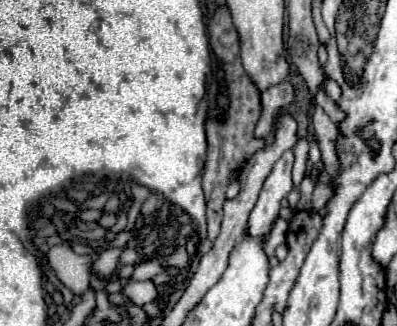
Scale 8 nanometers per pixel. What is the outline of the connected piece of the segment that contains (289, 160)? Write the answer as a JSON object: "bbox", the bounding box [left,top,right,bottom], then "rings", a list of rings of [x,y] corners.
{"bbox":[248,150,294,236],"rings":[[[286,150],[280,160],[274,164],[270,176],[264,182],[264,188],[260,192],[260,198],[250,214],[248,222],[248,234],[254,236],[266,236],[278,218],[280,202],[294,190],[292,182],[292,164],[294,164],[294,152]]]}

